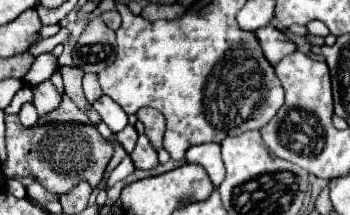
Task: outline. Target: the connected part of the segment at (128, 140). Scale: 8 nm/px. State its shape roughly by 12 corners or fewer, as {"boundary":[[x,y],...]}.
{"boundary":[[127,125],[115,137],[127,153],[137,143],[137,131]]}

